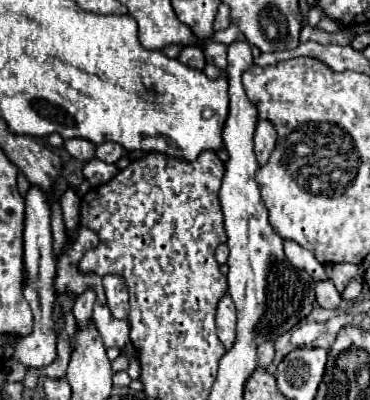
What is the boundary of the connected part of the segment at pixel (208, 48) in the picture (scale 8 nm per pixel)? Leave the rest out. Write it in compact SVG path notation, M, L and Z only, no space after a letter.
M207 41L203 53L205 53L207 61L215 61L215 65L221 71L225 71L225 67L227 67L227 45L215 43L215 41Z

